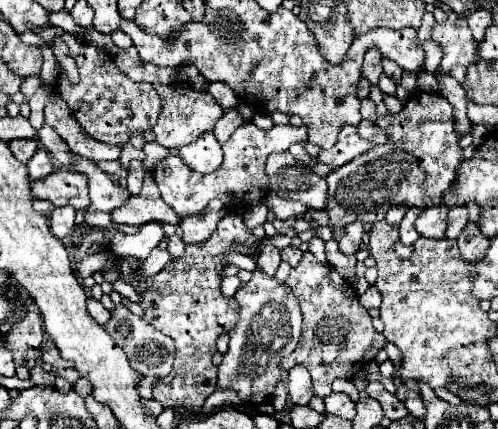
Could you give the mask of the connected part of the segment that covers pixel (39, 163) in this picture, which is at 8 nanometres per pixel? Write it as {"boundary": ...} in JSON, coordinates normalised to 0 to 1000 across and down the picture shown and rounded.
{"boundary":[[[76,347],[68,357],[68,366],[56,375],[56,394],[60,394],[60,413],[72,422],[72,417],[84,417],[84,413],[96,413],[112,389],[108,389],[100,357],[88,352],[88,347]]]}

